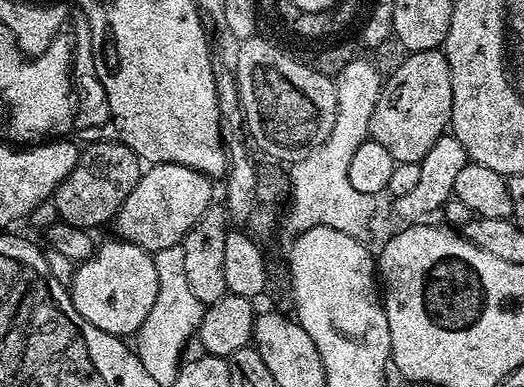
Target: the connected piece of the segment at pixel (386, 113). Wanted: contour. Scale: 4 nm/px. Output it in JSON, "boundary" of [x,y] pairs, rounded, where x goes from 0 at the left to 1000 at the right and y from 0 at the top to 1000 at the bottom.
{"boundary":[[[844,129],[786,132],[761,163],[761,176],[731,207],[719,271],[712,282],[706,357],[719,362],[756,421],[805,421],[826,375],[849,346],[861,315],[865,271],[865,209],[857,189],[857,158]]]}

